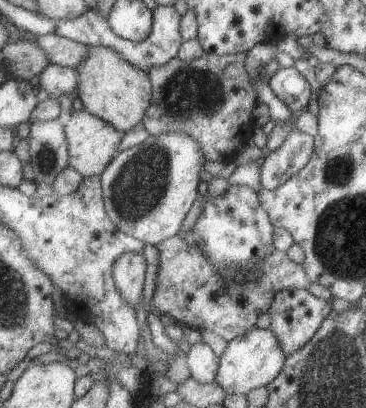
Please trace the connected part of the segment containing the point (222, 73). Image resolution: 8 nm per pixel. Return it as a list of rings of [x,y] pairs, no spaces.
[[[205,52],[199,59],[190,62],[176,57],[164,66],[150,69],[147,73],[153,84],[153,99],[143,118],[148,134],[158,136],[162,133],[188,133],[203,146],[207,160],[220,164],[230,163],[238,148],[250,142],[254,134],[254,110],[259,104],[259,94],[248,76],[248,57],[248,52],[224,56]]]

